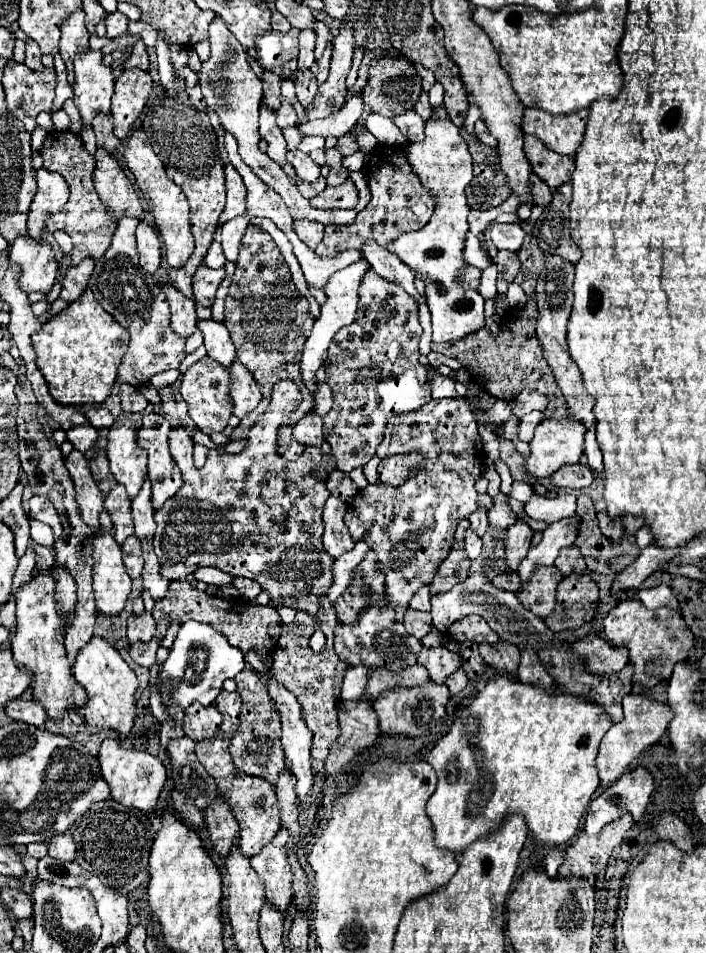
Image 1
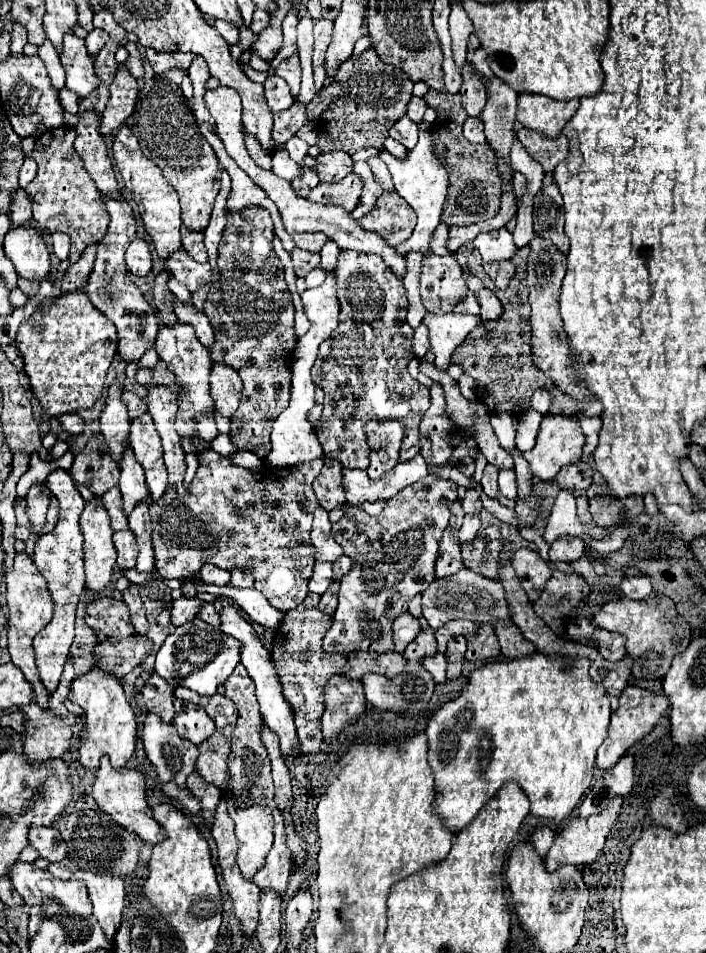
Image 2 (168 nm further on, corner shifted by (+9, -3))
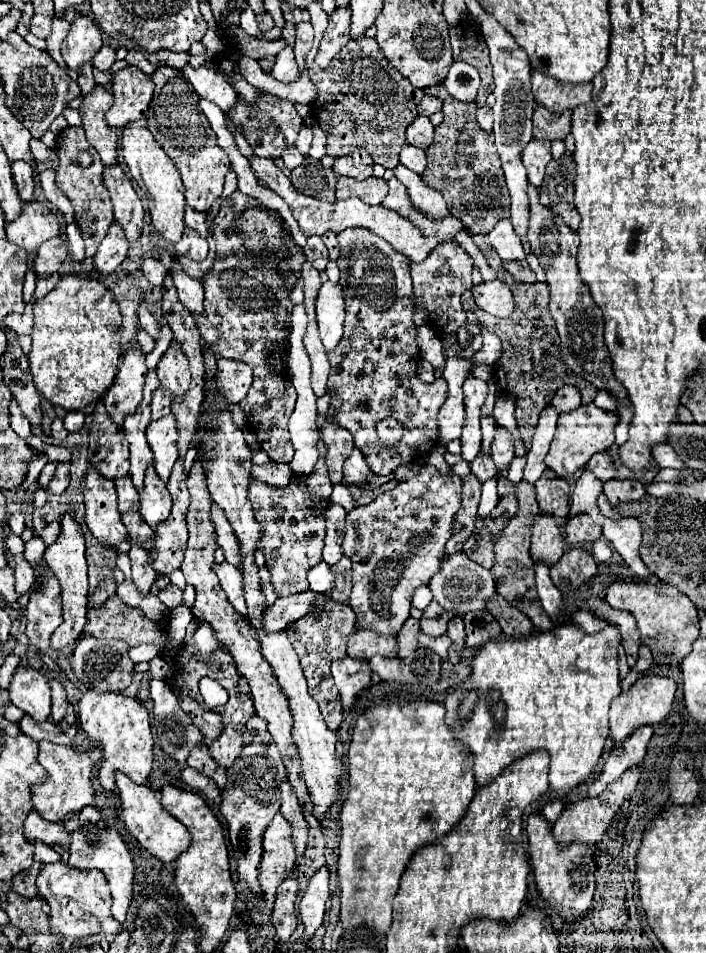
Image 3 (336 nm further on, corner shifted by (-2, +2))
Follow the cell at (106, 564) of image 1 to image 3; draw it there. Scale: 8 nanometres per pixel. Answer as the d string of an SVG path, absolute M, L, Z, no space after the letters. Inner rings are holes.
M88 468L84 478L84 506L86 526L100 542L100 546L112 550L126 540L122 516L118 512L114 482L104 478L98 470Z

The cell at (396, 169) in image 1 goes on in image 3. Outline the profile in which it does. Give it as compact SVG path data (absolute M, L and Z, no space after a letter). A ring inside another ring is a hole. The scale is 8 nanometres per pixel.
M308 236L308 242L304 246L304 254L306 260L316 268L316 270L324 270L328 264L328 250L324 246L324 242L318 236Z

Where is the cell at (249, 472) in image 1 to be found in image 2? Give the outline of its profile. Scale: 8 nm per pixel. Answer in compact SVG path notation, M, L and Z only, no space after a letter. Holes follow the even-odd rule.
M159 383L149 387L147 407L161 435L163 457L169 471L165 495L149 507L157 573L169 579L183 579L197 575L205 563L227 571L237 567L253 573L255 589L259 589L275 609L285 613L297 607L309 593L307 581L315 563L309 531L313 511L319 507L313 481L323 467L323 459L313 459L297 467L253 473L209 449L201 453L197 477L191 487L185 489L185 453L173 423L177 395L173 389Z

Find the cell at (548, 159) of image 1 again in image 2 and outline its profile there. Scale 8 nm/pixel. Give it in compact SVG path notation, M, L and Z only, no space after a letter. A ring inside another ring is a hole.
M521 127L517 131L517 139L523 143L527 153L537 163L543 165L545 171L553 171L561 163L561 159L565 159L567 149L569 149L565 135L559 135L557 139L545 139L545 135L527 127Z

